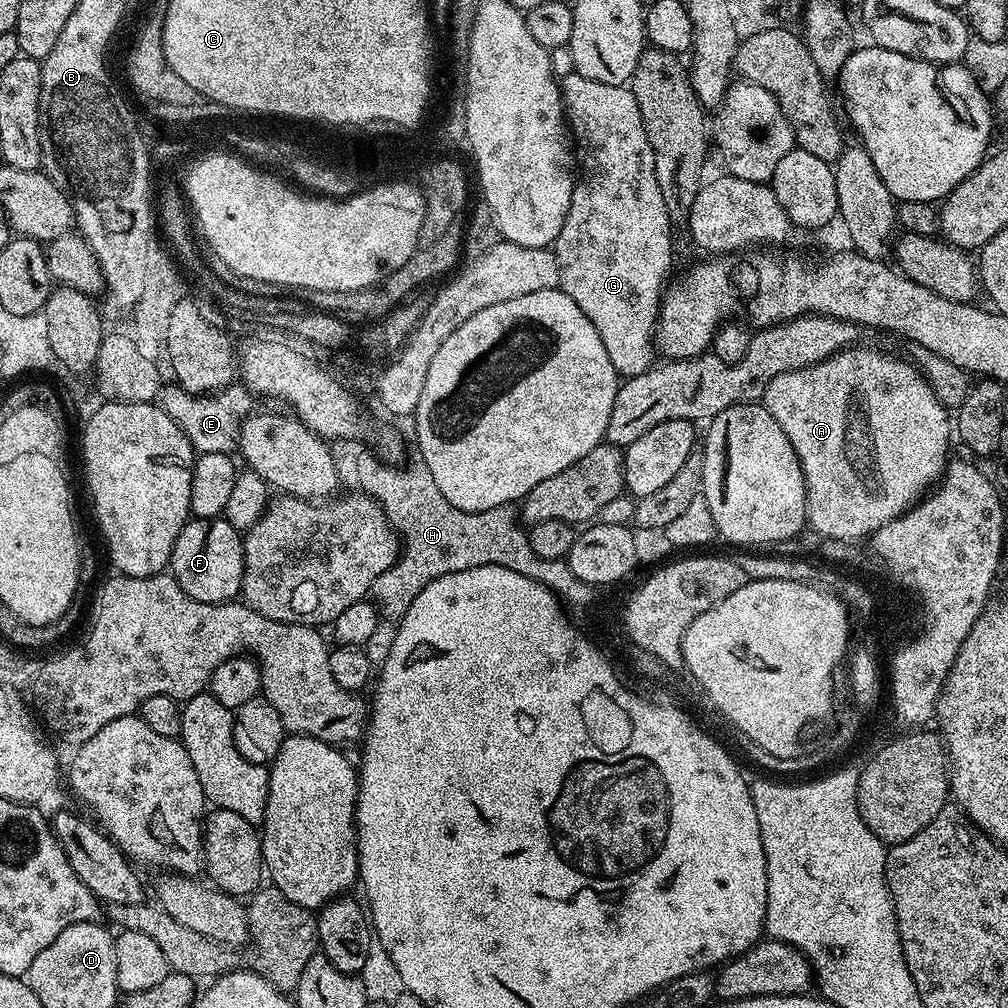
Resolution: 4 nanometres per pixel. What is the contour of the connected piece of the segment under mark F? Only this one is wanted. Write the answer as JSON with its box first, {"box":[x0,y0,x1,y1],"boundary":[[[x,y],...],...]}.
{"box":[170,519,244,604],"boundary":[[[189,519],[174,542],[170,575],[198,602],[227,604],[241,595],[244,577],[244,537],[227,520]]]}

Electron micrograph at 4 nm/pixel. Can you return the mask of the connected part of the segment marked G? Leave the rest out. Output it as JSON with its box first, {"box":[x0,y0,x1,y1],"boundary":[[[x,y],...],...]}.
{"box":[554,71,674,378],"boundary":[[[576,71],[559,77],[558,83],[568,127],[578,145],[578,160],[579,163],[580,160],[584,163],[584,169],[581,172],[579,169],[578,172],[576,188],[572,192],[570,210],[566,214],[566,222],[562,222],[562,230],[554,245],[558,274],[560,275],[558,287],[561,292],[574,298],[578,310],[582,310],[582,314],[586,314],[586,318],[590,318],[590,322],[594,322],[594,330],[598,330],[598,338],[602,338],[602,346],[606,346],[606,354],[610,354],[610,362],[614,362],[617,376],[621,378],[637,376],[646,371],[647,368],[653,367],[658,356],[658,349],[654,343],[656,321],[660,319],[660,302],[664,299],[666,285],[669,283],[668,271],[672,268],[672,227],[674,227],[674,221],[666,210],[666,202],[662,202],[662,190],[658,190],[658,174],[654,174],[654,150],[650,146],[650,138],[646,138],[646,126],[642,122],[642,110],[638,110],[638,102],[634,98],[631,87],[623,84],[594,82],[594,78],[586,78]]]}

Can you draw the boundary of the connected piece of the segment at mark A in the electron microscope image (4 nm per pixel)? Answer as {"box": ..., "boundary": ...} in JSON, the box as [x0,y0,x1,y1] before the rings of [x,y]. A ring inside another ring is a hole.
{"box":[762,347,954,542],"boundary":[[[860,347],[844,348],[817,364],[790,370],[786,374],[778,374],[778,378],[774,378],[766,386],[762,401],[764,408],[770,410],[774,422],[778,422],[778,426],[782,426],[786,438],[790,438],[790,446],[794,446],[794,454],[798,454],[798,462],[802,466],[804,485],[806,486],[806,506],[808,507],[806,524],[809,529],[812,527],[824,540],[860,542],[863,536],[864,539],[871,537],[872,533],[877,532],[882,526],[886,526],[886,522],[907,512],[943,476],[950,459],[948,443],[954,440],[954,428],[950,423],[949,409],[945,408],[942,402],[938,402],[934,390],[930,390],[926,378],[911,359],[899,360],[898,357],[891,356],[890,353],[883,352],[880,348]]]}

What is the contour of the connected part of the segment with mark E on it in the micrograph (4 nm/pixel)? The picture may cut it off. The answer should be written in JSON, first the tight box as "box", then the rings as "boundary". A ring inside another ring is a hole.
{"box":[158,382,254,453],"boundary":[[[233,382],[220,391],[203,395],[187,392],[179,386],[165,387],[158,403],[166,414],[170,414],[170,418],[174,418],[174,422],[186,434],[197,453],[235,453],[240,439],[240,425],[254,412],[254,397],[239,382]]]}

